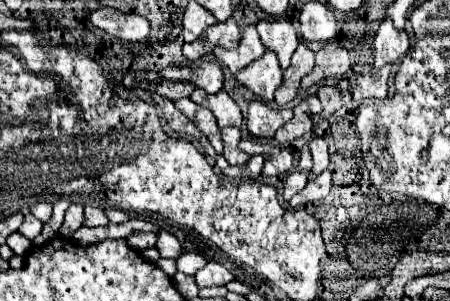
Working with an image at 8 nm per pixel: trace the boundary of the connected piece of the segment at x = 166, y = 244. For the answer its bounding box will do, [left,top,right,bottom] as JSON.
[156,228,182,257]

